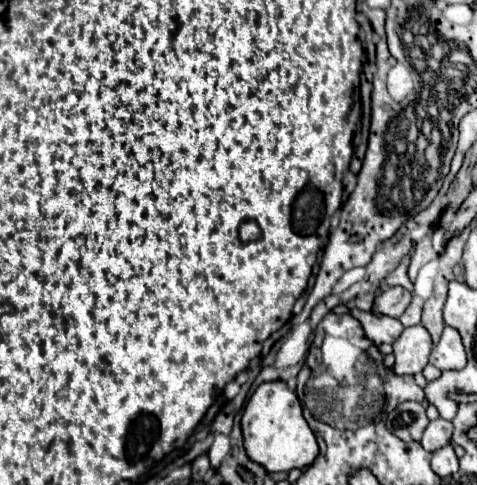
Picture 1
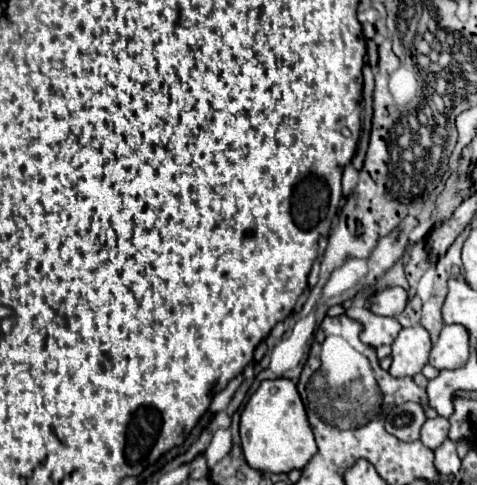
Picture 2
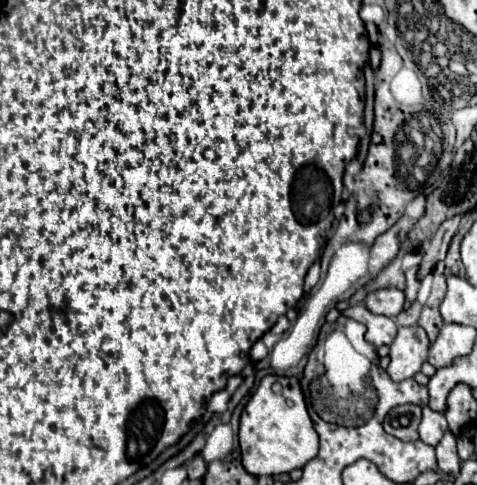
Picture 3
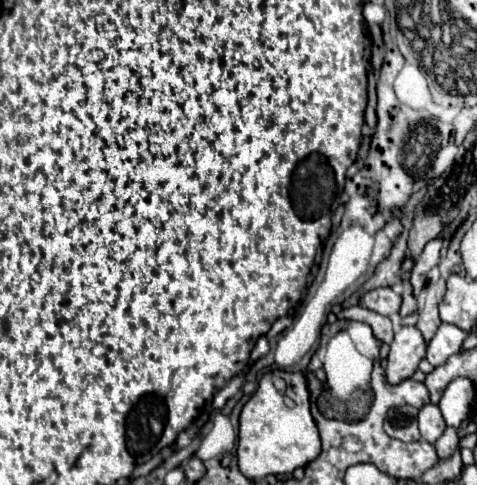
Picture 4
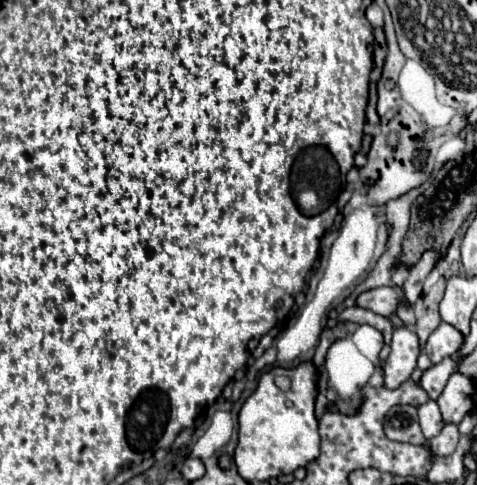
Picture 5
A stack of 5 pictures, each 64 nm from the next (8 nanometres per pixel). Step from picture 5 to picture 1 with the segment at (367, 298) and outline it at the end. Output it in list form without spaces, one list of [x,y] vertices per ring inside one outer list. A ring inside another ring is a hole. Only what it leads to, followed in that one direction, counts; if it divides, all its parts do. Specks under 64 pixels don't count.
[[[394,286],[394,288],[384,288],[376,300],[374,300],[374,314],[384,314],[384,316],[394,316],[398,318],[410,304],[412,294],[406,288]]]

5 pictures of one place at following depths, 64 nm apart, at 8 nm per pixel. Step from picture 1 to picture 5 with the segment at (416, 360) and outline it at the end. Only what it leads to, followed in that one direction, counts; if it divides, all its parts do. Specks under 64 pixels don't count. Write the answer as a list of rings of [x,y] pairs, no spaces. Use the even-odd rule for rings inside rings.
[[[404,326],[394,330],[390,346],[392,350],[384,364],[384,386],[394,390],[410,378],[416,366],[416,358],[420,354],[420,346],[418,346],[418,336]]]

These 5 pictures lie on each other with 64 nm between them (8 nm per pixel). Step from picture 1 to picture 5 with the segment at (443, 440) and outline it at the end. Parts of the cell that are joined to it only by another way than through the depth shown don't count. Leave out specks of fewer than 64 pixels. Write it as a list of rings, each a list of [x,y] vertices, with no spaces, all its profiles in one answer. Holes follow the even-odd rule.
[[[428,400],[426,404],[418,406],[418,418],[420,418],[420,428],[422,428],[426,438],[436,436],[444,426],[440,408],[438,408],[438,404],[434,400]]]

